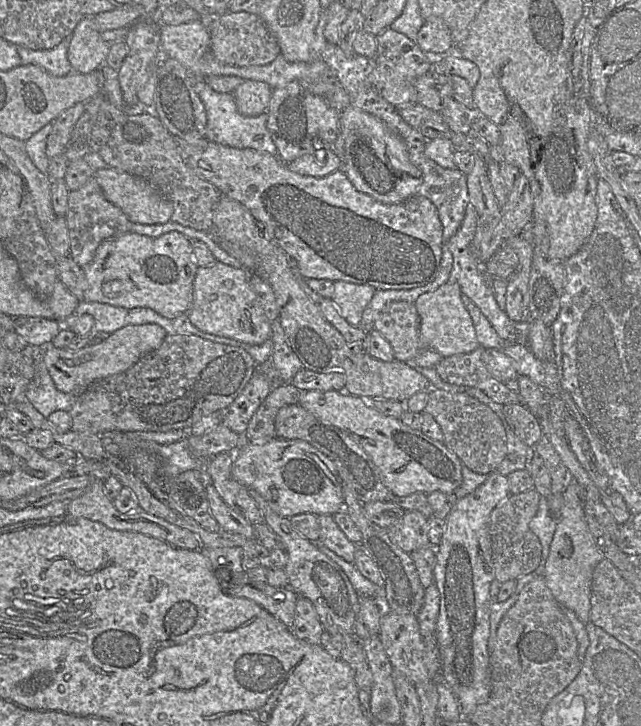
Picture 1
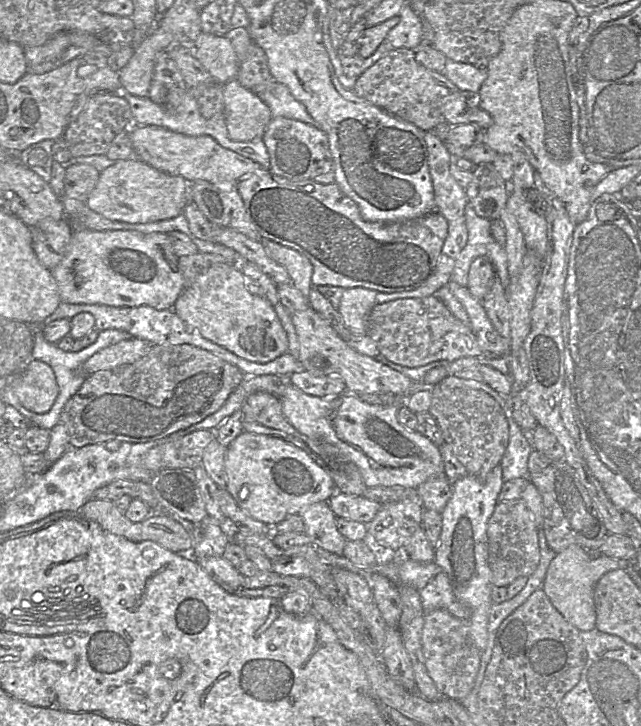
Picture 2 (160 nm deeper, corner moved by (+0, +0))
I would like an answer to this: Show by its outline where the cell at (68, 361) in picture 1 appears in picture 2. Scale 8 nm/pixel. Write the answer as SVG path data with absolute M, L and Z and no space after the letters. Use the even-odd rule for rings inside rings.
M134 337L122 340L93 354L81 366L81 371L85 375L91 375L131 364L146 355L152 347L151 343Z

